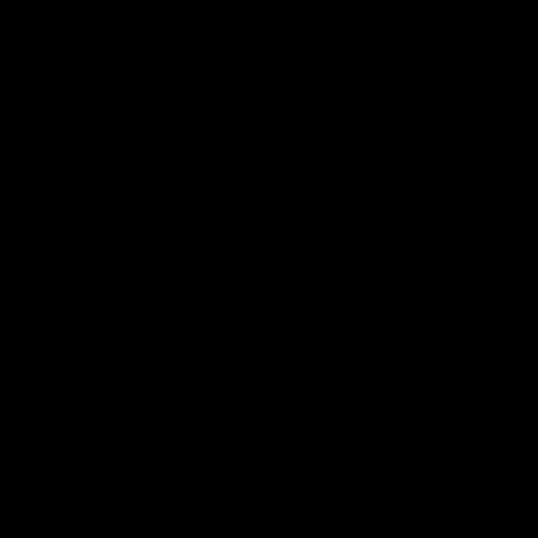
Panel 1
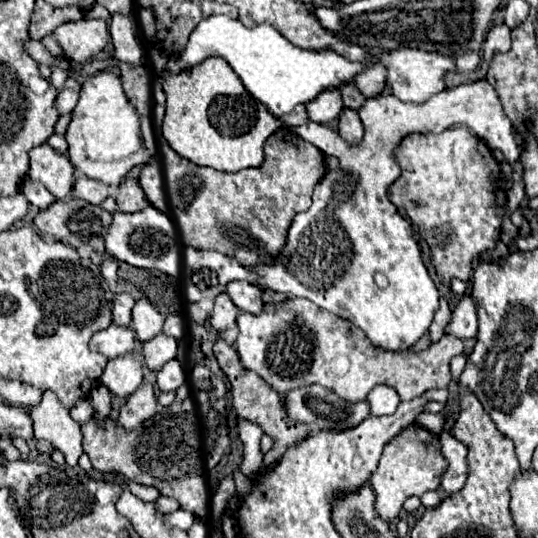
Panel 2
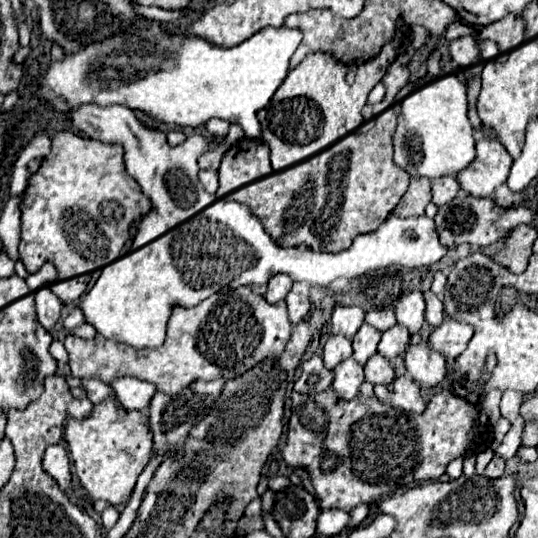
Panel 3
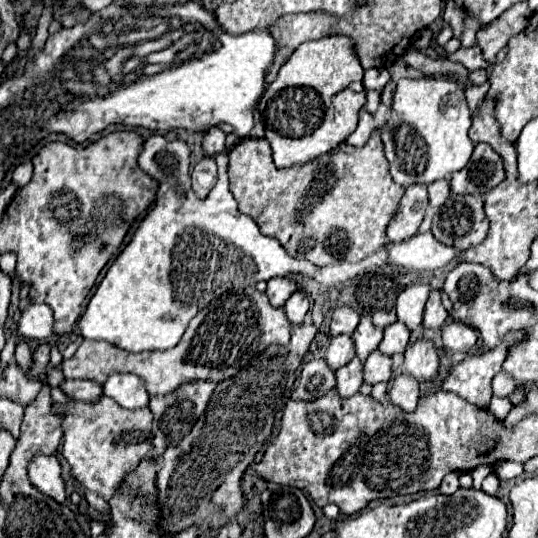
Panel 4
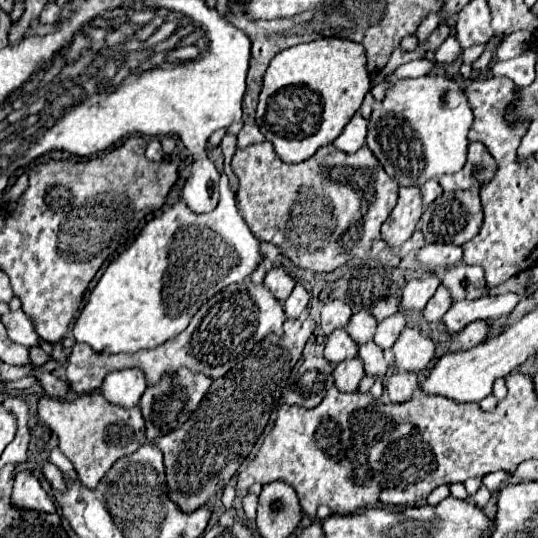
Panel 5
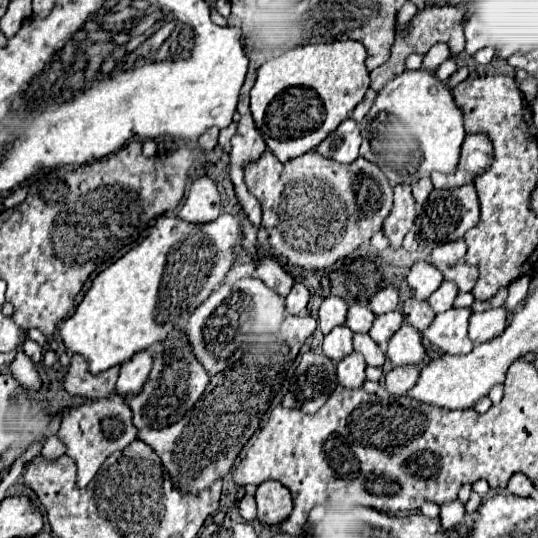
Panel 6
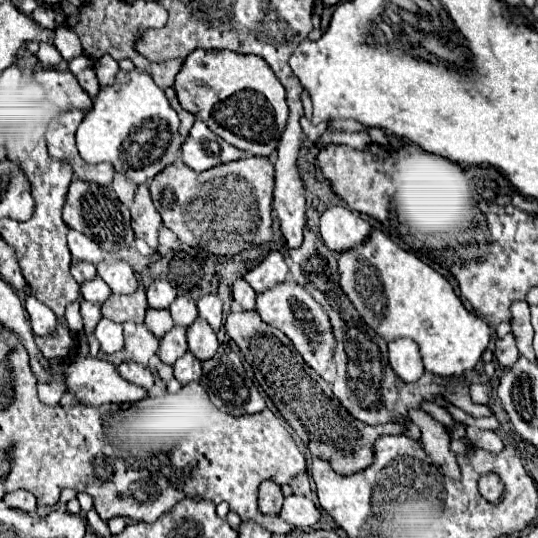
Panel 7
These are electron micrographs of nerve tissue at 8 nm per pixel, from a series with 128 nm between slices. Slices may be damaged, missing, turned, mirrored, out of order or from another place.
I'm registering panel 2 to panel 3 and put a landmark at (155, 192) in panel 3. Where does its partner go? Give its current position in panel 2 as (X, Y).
(377, 186)

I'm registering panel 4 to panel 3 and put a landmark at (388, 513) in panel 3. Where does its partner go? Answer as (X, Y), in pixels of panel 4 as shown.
(389, 516)

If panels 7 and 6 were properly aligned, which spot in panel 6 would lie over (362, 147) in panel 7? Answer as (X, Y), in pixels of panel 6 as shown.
(175, 147)

